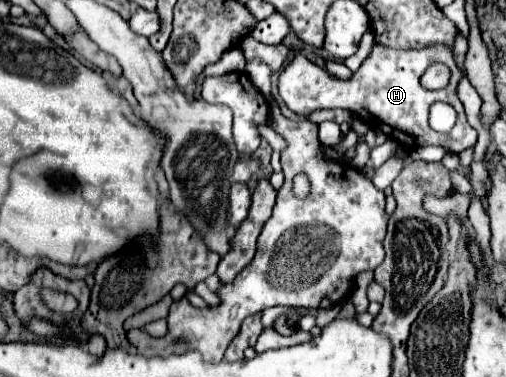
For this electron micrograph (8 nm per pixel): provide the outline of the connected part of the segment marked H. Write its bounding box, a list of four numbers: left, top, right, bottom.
[279,45,477,153]

